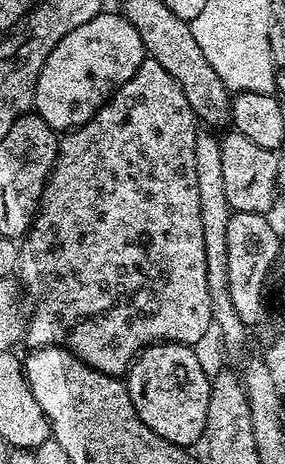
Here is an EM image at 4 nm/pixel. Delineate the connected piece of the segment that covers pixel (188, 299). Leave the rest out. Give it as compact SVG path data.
M144 58L133 78L129 78L129 82L125 82L114 92L92 120L85 122L80 128L70 129L60 139L59 153L51 177L43 188L39 210L31 229L22 237L19 245L17 280L22 291L26 295L28 292L32 300L31 308L29 304L29 319L25 324L25 344L28 344L28 349L68 348L93 370L122 377L136 356L149 345L166 342L195 346L198 345L198 340L206 338L207 331L212 331L211 299L205 266L205 233L201 230L201 198L197 198L197 166L193 158L196 131L195 112L190 108L182 86L160 62Z

